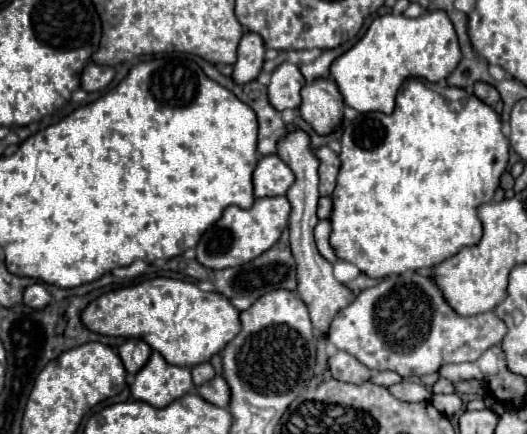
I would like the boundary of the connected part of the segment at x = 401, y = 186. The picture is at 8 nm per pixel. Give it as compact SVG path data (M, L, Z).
M408 79L402 83L398 95L396 95L396 107L390 115L382 113L364 113L358 115L354 121L350 121L344 127L342 139L340 139L340 173L338 173L338 183L332 193L332 233L330 233L330 247L334 249L336 257L348 263L354 263L364 275L374 277L374 279L384 279L388 275L400 275L406 271L414 271L420 267L434 267L448 257L456 255L464 247L472 247L482 239L482 223L476 215L476 209L484 203L490 203L494 197L494 191L500 183L500 175L508 165L508 139L500 131L500 119L494 113L492 107L484 105L478 97L466 93L466 89L458 87L448 87L448 85L438 85L430 83L426 79Z

